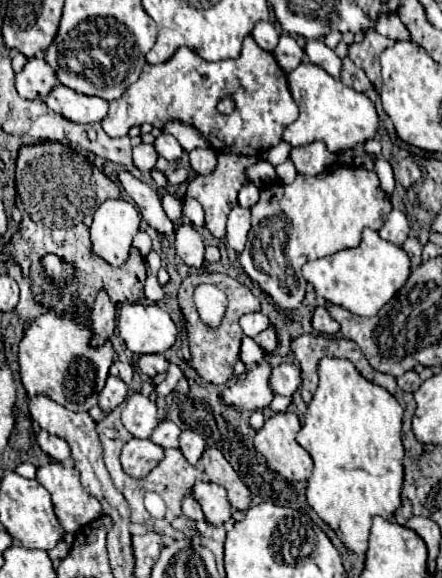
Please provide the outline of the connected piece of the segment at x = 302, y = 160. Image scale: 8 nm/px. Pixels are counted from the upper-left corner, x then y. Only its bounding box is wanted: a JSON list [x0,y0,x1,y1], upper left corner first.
[291,141,337,175]

